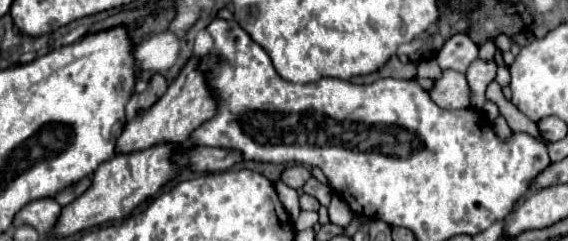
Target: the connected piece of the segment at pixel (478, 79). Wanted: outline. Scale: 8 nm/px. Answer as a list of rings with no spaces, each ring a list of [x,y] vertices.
[[[475,59],[465,77],[467,77],[467,85],[469,85],[469,95],[471,95],[471,107],[473,109],[483,109],[483,101],[485,101],[485,89],[487,85],[495,79],[495,71],[497,71],[497,63],[495,61],[481,61]]]

